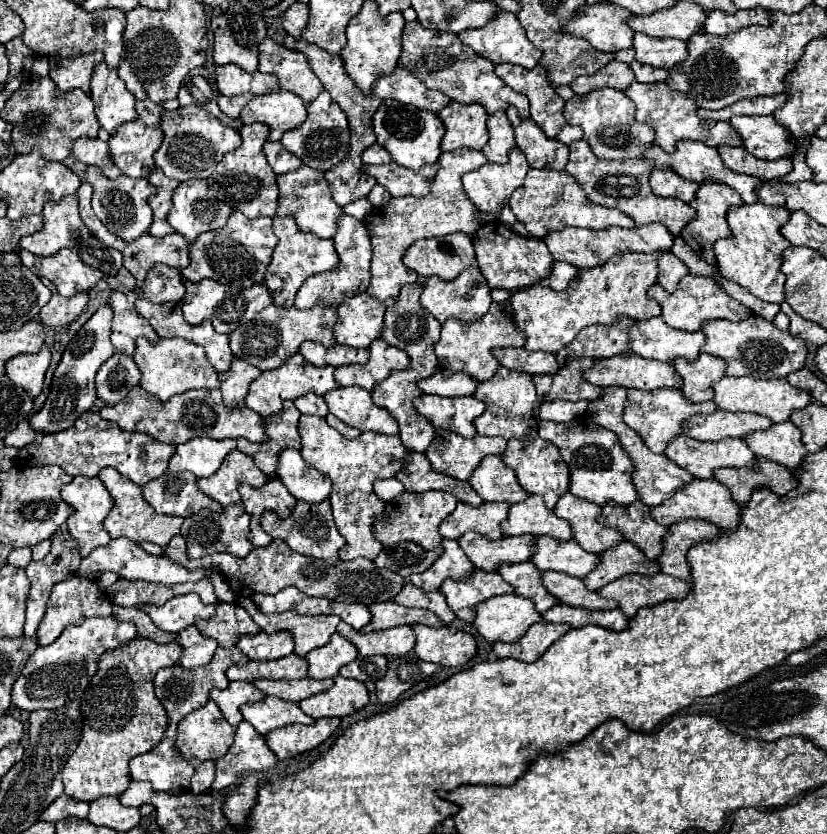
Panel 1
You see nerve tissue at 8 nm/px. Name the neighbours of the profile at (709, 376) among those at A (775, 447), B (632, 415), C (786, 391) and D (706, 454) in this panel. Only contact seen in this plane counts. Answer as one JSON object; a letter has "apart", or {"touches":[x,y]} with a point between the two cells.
{"A":"apart","B":{"touches":[690,401]},"C":{"touches":[712,387]},"D":"apart"}

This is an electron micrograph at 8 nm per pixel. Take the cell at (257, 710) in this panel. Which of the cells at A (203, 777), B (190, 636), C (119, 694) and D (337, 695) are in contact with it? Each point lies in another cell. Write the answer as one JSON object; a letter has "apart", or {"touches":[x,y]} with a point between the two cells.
{"A":"apart","B":"apart","C":"apart","D":{"touches":[305,712]}}

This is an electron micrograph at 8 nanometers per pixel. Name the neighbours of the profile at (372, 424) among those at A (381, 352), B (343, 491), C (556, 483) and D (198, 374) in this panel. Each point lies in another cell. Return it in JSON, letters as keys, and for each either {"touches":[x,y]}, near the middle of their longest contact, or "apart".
{"A":{"touches":[355,385]},"B":{"touches":[380,433]},"C":"apart","D":"apart"}

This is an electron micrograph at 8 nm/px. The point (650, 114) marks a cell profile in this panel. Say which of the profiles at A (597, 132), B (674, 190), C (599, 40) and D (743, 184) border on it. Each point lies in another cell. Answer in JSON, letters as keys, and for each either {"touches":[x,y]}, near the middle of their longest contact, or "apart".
{"A":{"touches":[639,120]},"B":"apart","C":"apart","D":{"touches":[681,141]}}

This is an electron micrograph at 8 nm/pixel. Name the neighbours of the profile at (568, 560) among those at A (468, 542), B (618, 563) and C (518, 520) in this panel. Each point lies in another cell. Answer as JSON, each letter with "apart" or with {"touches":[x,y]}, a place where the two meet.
{"A":{"touches":[533,549]},"B":{"touches":[594,567]},"C":{"touches":[554,538]}}

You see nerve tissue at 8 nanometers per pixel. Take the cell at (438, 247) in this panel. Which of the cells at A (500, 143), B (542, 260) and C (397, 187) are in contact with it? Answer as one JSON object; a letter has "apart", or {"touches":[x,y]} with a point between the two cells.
{"A":"apart","B":{"touches":[474,251]},"C":"apart"}

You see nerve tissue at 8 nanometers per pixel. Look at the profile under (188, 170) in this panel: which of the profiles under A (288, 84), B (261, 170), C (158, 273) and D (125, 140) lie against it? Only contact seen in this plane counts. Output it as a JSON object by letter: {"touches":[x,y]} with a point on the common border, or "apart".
{"A":"apart","B":{"touches":[225,154]},"C":"apart","D":{"touches":[162,139]}}

